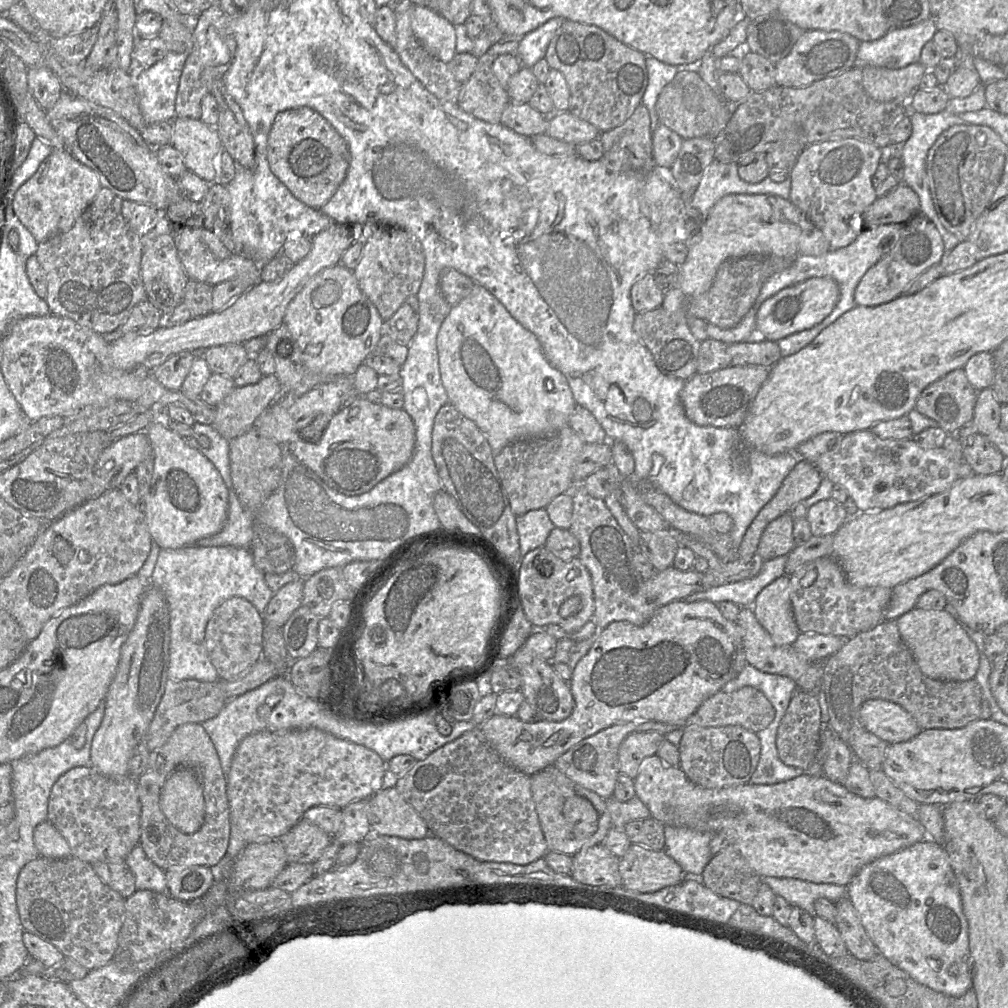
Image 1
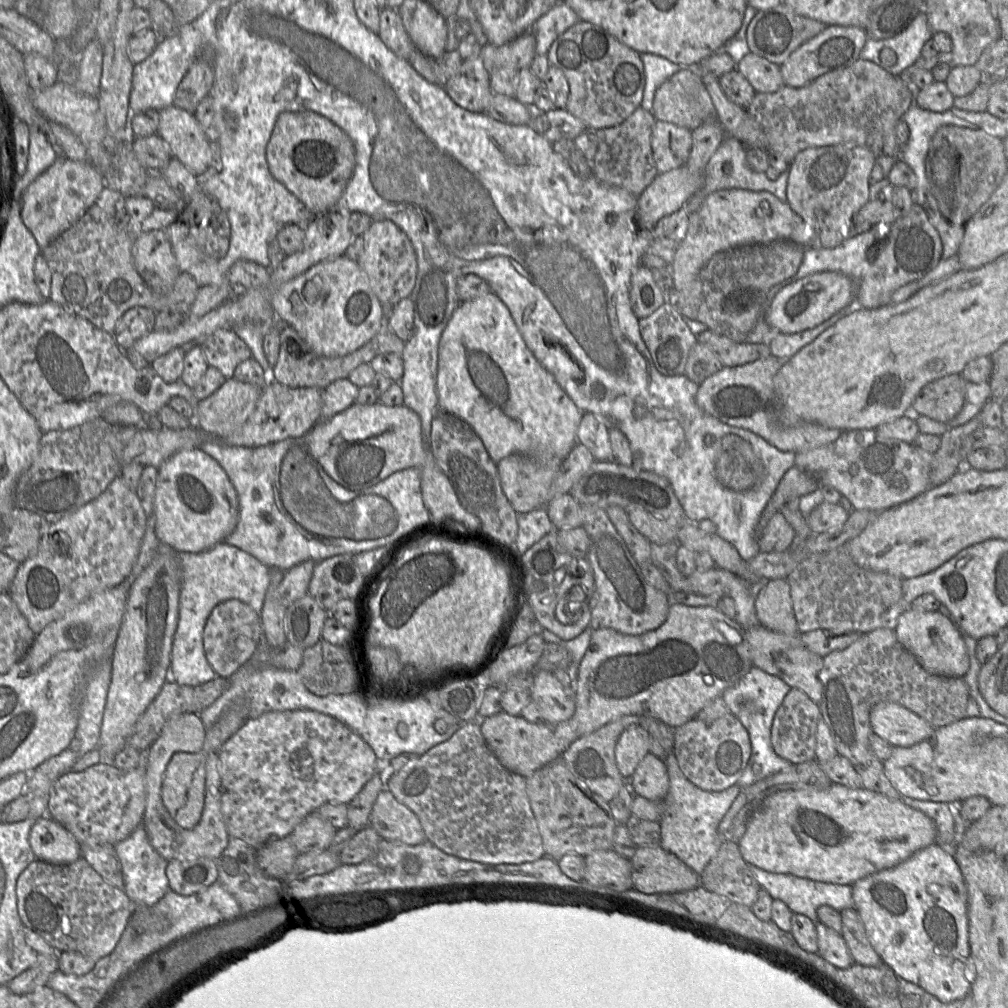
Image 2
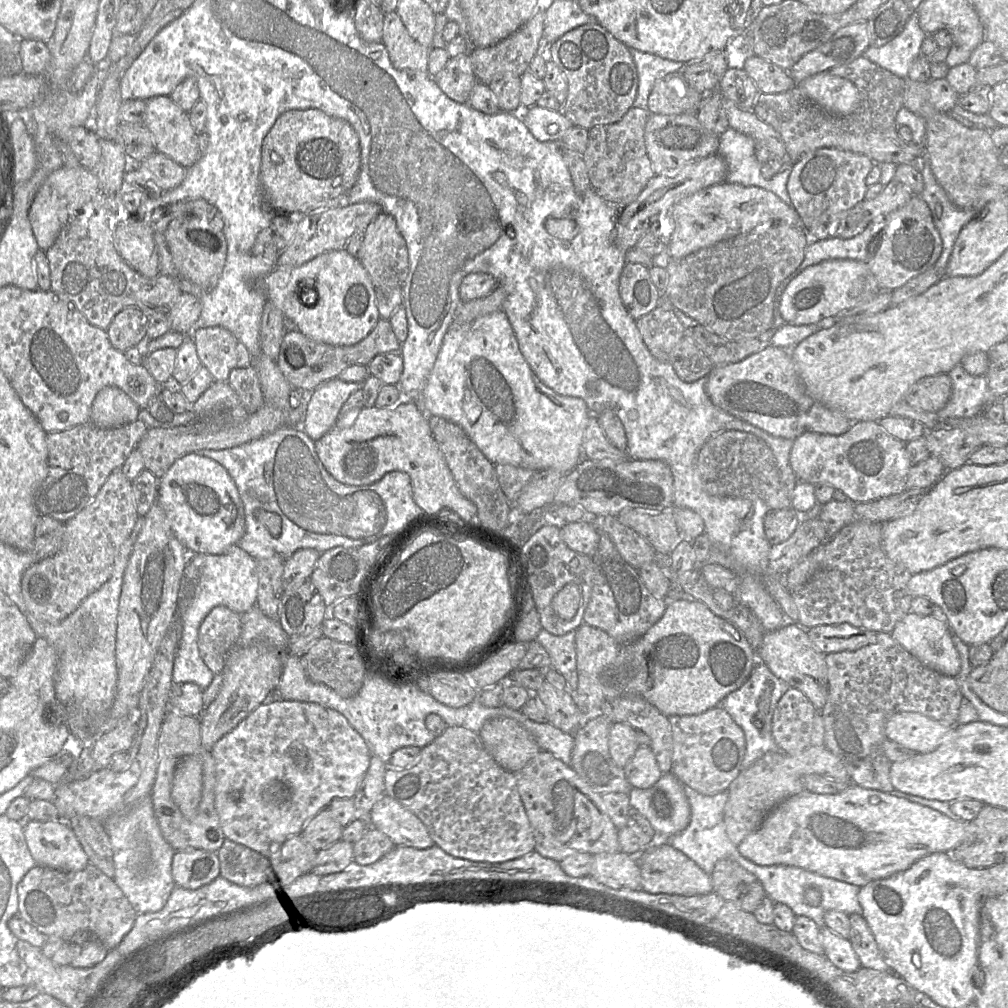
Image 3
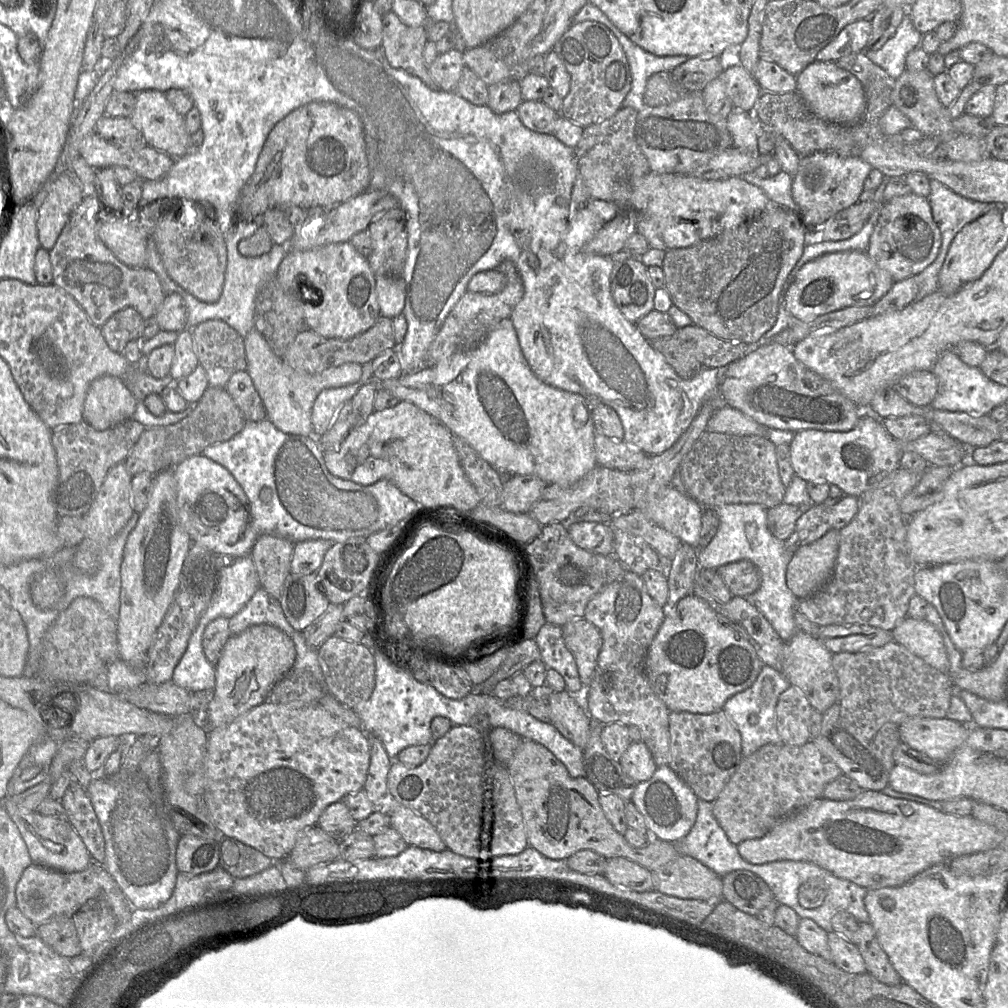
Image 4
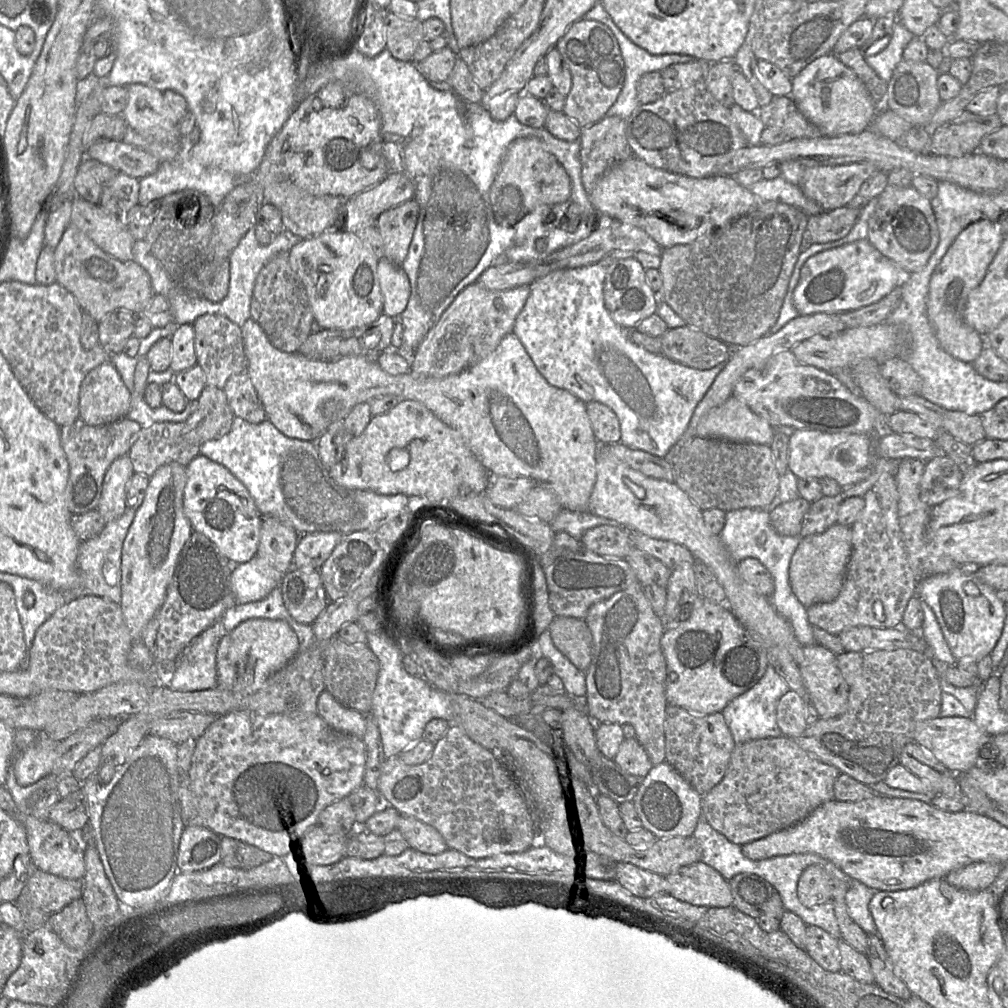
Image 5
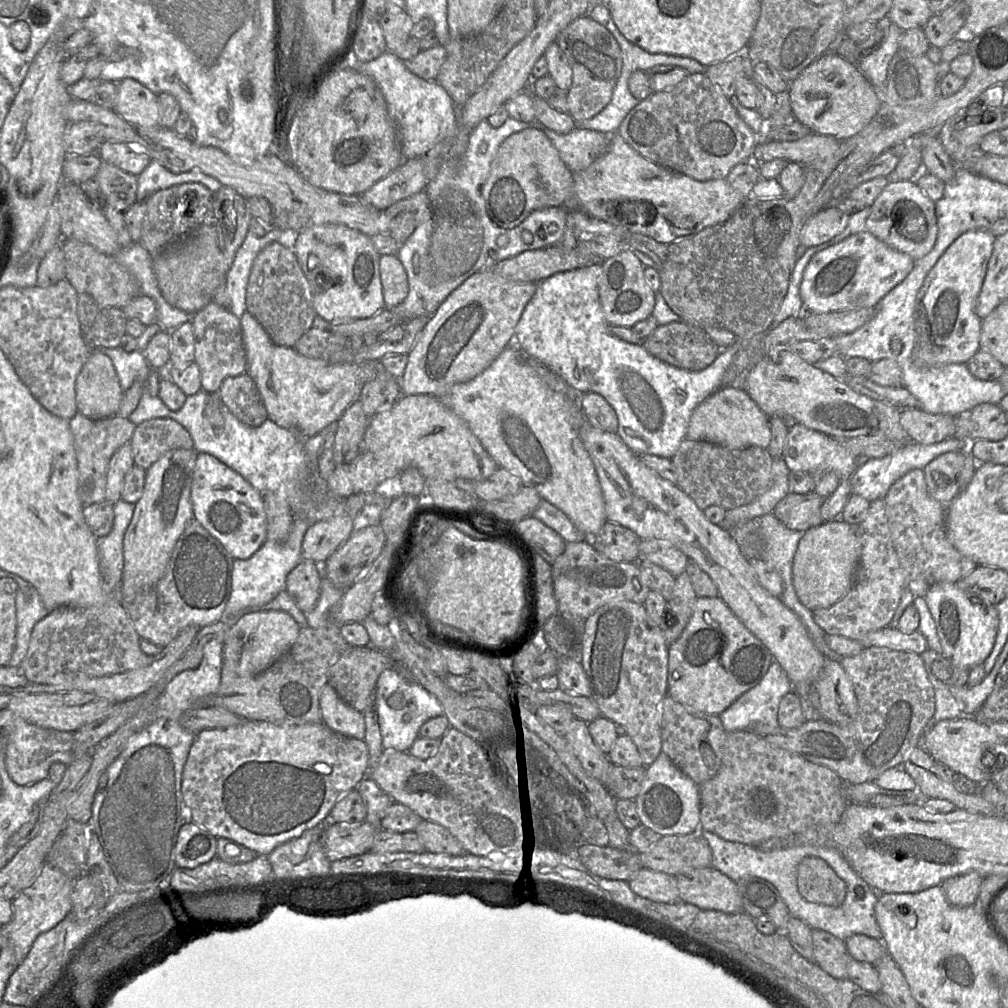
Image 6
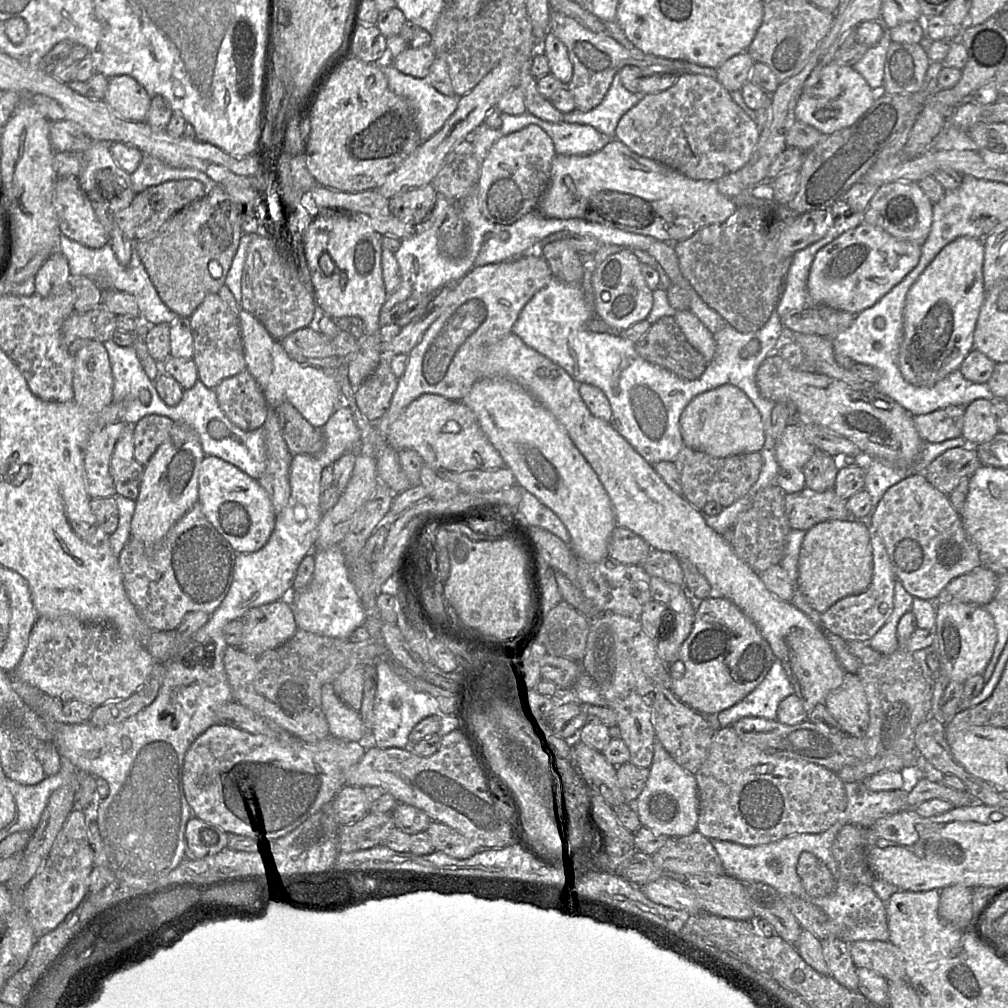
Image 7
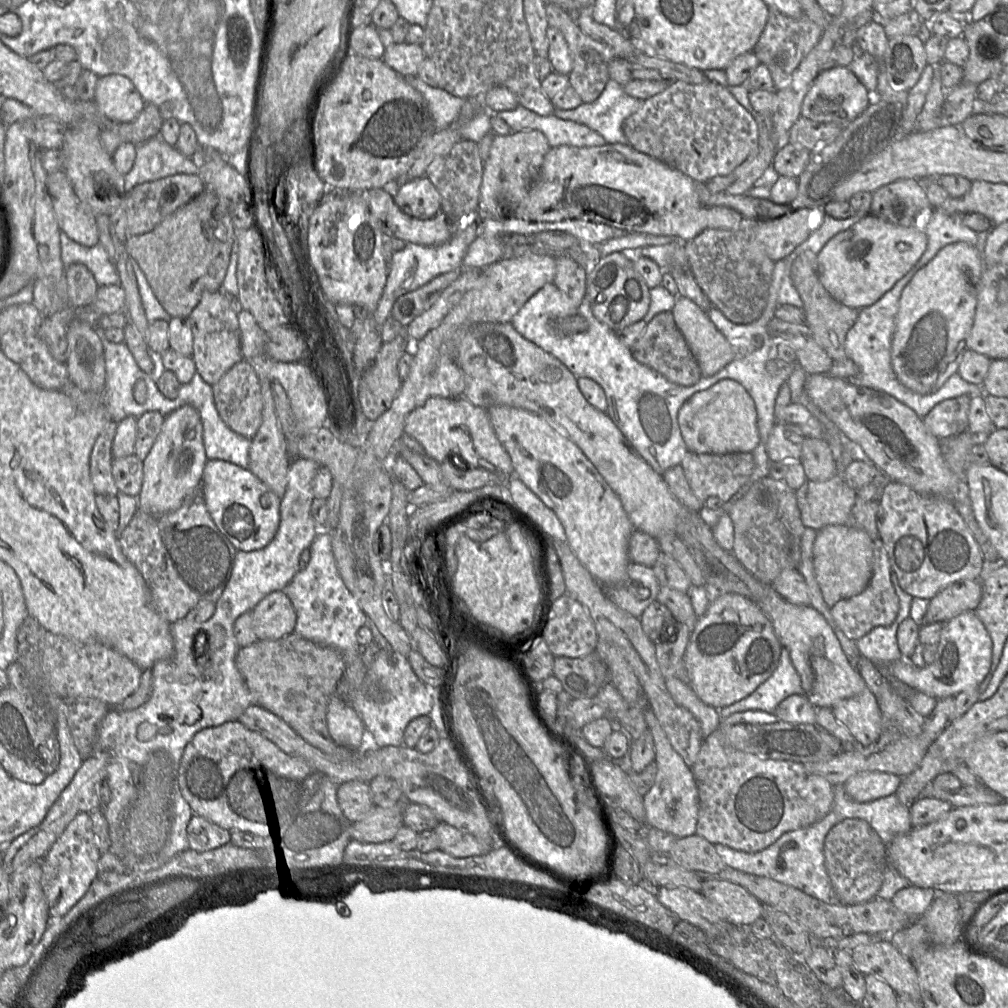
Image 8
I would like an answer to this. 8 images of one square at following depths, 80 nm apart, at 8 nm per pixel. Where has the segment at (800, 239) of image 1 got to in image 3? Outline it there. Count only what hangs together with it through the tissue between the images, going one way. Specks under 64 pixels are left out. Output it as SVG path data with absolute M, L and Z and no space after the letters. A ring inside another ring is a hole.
M726 181L682 199L673 206L671 215L675 221L675 229L667 251L674 259L683 258L720 241L749 233L768 221L801 226L801 218L794 207L784 203L771 191Z

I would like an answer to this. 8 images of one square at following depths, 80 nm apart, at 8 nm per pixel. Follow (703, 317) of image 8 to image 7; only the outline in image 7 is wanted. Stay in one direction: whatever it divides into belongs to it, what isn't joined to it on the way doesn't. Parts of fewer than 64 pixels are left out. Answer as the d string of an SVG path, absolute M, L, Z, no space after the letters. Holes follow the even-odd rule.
M689 309L677 311L674 318L689 343L710 362L716 351L714 334Z

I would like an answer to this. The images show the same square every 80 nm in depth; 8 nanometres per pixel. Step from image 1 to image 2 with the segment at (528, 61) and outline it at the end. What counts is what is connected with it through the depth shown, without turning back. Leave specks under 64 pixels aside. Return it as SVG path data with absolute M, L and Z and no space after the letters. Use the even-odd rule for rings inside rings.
M565 3L554 4L530 29L536 39L536 55L547 56L552 43L579 21L577 14Z

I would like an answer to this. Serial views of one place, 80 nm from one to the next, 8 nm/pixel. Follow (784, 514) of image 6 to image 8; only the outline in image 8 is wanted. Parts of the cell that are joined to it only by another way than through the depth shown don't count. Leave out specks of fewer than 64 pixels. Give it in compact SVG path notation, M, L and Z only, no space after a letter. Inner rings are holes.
M840 473L826 481L807 480L795 490L797 506L804 527L819 530L827 525L845 525L865 530L872 538L878 536L878 501L864 501L857 496Z

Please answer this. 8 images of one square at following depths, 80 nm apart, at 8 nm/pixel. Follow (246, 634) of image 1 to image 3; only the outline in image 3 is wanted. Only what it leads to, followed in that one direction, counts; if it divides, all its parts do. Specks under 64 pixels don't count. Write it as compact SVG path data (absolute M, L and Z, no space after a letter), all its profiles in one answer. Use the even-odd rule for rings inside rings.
M216 606L200 626L198 647L200 655L215 674L223 672L227 657L241 635L241 615L225 606Z

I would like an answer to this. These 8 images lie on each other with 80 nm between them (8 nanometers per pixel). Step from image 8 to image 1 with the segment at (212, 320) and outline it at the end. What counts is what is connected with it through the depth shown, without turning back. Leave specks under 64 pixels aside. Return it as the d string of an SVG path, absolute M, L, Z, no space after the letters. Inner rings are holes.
M243 344L213 346L200 353L206 360L212 373L221 374L231 379L248 360L248 354Z

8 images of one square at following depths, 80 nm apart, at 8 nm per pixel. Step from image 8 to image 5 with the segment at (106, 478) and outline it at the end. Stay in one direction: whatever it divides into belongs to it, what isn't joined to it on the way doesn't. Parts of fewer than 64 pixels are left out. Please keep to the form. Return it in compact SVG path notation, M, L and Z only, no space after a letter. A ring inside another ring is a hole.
M128 417L102 426L91 426L78 418L60 427L61 446L69 464L66 502L72 514L83 514L97 508L108 468L117 458L129 453L141 429L138 422Z

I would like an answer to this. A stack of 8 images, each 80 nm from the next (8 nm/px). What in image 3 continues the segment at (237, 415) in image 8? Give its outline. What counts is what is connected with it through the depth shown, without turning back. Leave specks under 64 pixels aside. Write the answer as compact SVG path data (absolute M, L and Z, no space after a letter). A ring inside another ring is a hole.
M253 365L233 369L227 381L238 395L240 405L249 414L256 412L264 404L258 373Z

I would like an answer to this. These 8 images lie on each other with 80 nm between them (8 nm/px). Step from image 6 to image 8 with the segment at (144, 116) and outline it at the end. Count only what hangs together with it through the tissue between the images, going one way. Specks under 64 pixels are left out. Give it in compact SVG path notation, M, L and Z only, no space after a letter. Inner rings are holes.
M119 74L99 77L93 101L107 119L117 123L133 121L147 104L134 83Z

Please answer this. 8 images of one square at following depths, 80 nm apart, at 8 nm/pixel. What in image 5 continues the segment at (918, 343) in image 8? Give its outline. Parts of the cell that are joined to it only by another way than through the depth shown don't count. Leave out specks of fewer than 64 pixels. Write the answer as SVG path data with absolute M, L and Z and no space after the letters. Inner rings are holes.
M982 219L970 224L956 237L930 279L927 297L928 320L943 350L963 362L973 363L987 345L984 337L965 323L963 311L970 292L984 279L1005 234L997 221Z

